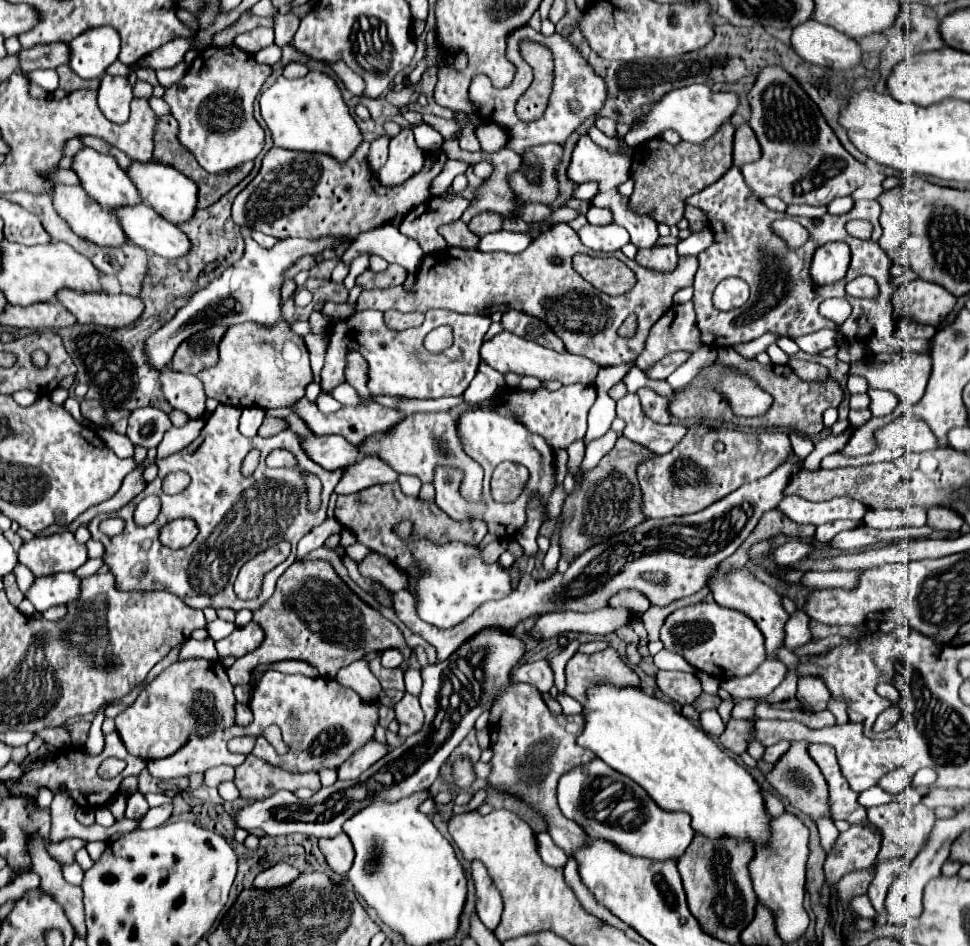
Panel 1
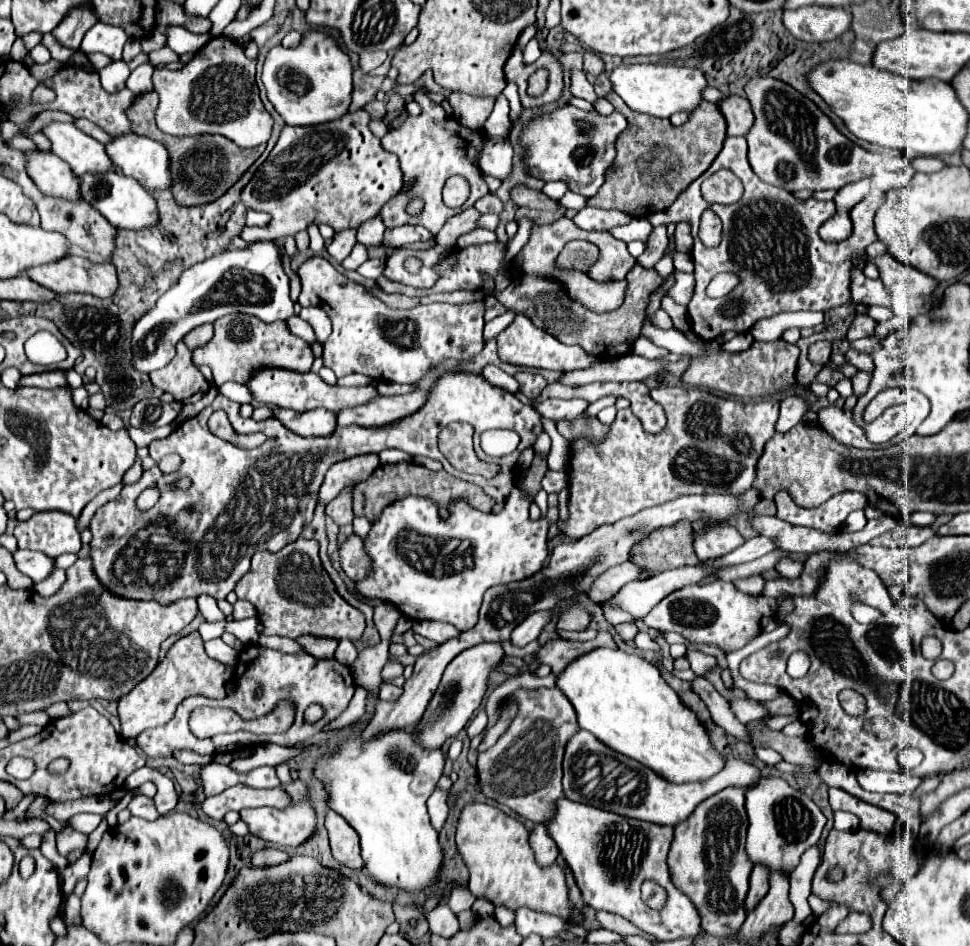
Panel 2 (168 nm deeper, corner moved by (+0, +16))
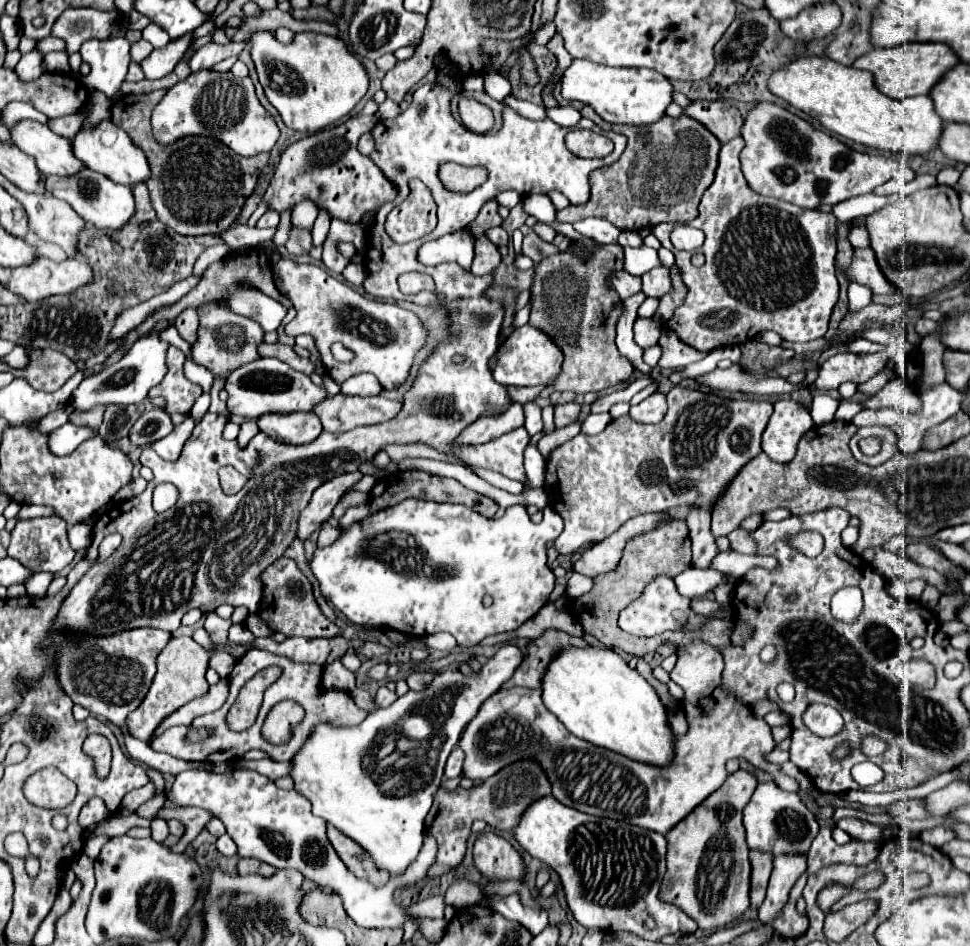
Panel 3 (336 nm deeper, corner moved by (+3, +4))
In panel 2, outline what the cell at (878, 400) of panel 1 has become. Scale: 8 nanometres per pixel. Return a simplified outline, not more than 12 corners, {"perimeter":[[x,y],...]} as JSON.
{"perimeter":[[848,348],[844,358],[858,370],[874,370],[872,356]]}

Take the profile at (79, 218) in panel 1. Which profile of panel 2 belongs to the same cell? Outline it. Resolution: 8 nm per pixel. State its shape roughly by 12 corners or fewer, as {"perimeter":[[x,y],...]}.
{"perimeter":[[26,150],[26,172],[48,196],[74,200],[78,176],[58,156]]}

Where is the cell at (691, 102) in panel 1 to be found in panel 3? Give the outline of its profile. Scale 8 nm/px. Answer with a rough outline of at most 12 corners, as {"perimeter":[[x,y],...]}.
{"perimeter":[[573,60],[563,98],[613,124],[651,124],[673,84],[649,68]]}

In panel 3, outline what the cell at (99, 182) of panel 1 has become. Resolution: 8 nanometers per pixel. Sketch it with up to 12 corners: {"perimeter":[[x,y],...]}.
{"perimeter":[[21,120],[11,130],[19,150],[45,176],[71,176],[83,162],[71,140],[45,124]]}

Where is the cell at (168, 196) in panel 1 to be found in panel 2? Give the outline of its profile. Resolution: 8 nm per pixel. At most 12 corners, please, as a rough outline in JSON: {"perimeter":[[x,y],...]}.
{"perimeter":[[114,136],[106,154],[148,192],[170,188],[170,158],[156,140]]}

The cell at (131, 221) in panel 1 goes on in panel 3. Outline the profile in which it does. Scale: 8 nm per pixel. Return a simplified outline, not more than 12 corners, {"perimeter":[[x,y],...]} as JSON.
{"perimeter":[[77,172],[47,176],[47,192],[95,228],[135,216],[131,186]]}

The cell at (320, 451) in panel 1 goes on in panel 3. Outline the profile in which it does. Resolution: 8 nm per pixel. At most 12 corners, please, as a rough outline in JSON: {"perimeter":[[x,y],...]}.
{"perimeter":[[313,412],[263,414],[259,430],[285,444],[323,432]]}

